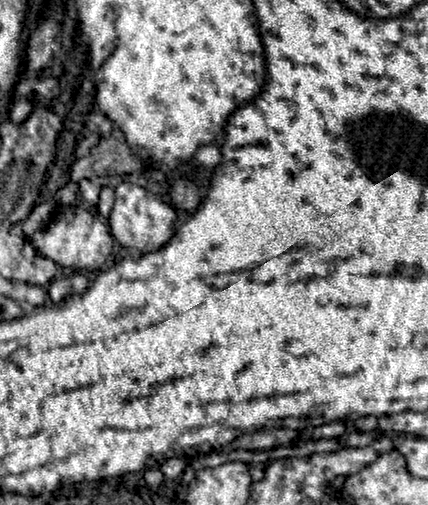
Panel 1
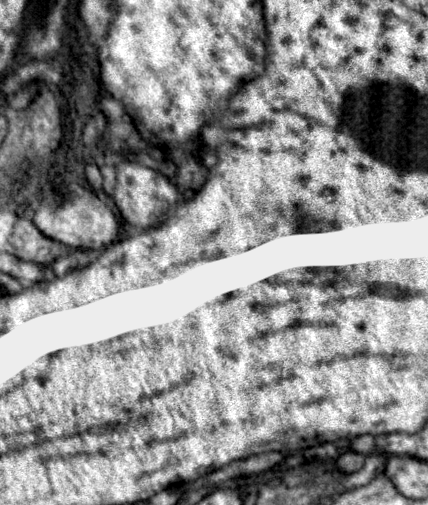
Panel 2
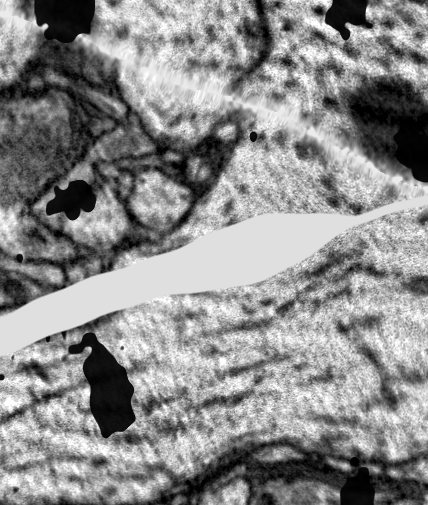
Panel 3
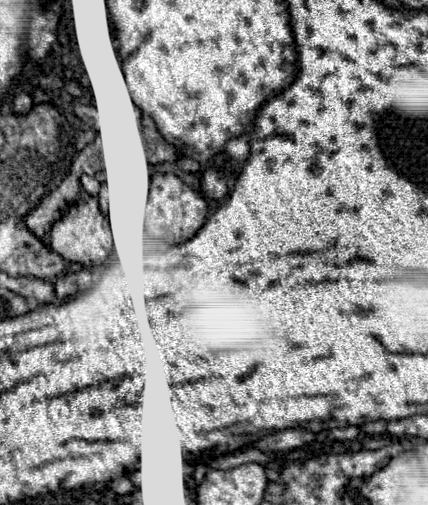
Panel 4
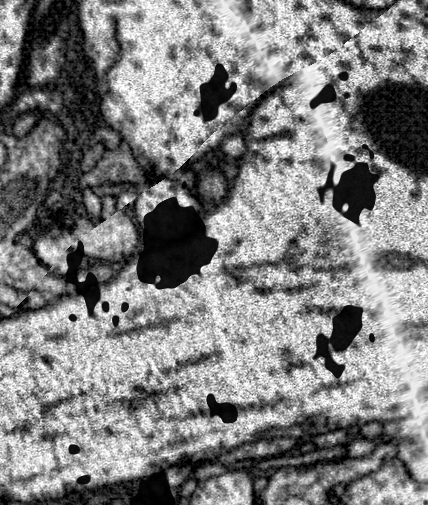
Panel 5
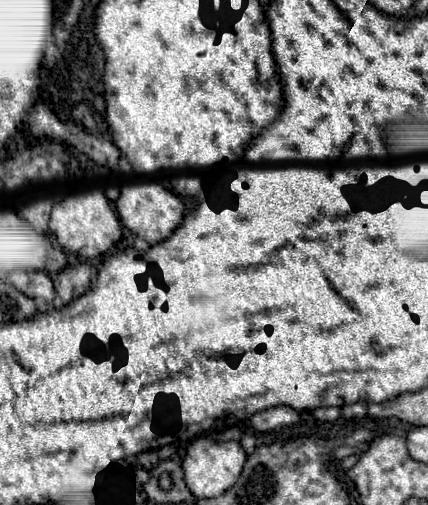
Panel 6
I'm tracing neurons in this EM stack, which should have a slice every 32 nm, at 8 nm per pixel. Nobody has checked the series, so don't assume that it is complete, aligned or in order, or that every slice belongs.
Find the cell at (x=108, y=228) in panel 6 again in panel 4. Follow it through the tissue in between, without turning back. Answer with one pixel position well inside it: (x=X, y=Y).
(x=84, y=235)

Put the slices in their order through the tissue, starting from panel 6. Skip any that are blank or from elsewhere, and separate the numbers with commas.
6, 3, 4, 1, 5, 2

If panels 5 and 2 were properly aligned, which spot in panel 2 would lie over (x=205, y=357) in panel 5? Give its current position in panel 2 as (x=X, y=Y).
(x=197, y=376)

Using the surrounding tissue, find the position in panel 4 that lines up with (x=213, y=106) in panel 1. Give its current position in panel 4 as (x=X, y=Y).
(x=240, y=95)

